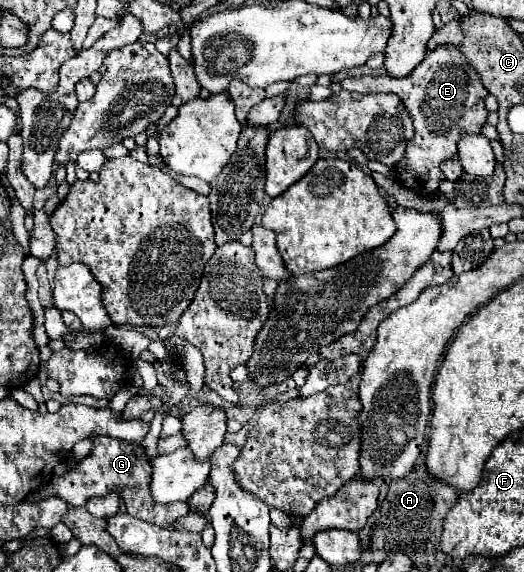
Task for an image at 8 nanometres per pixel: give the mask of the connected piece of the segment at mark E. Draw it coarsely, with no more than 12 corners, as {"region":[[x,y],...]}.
{"region":[[453,43],[409,77],[347,77],[357,93],[395,93],[415,135],[391,177],[439,195],[441,161],[489,111],[479,73]]}

